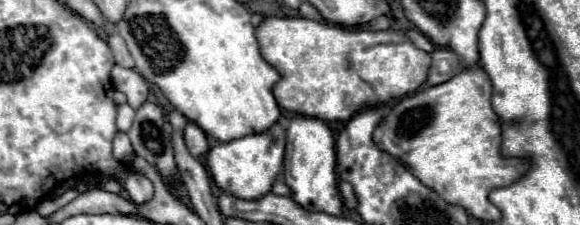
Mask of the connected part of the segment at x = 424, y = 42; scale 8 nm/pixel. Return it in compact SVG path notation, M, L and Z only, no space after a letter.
M407 29L405 31L405 36L408 37L417 48L426 52L432 52L436 49L433 43L431 43L431 41L429 41L425 35L416 29Z

